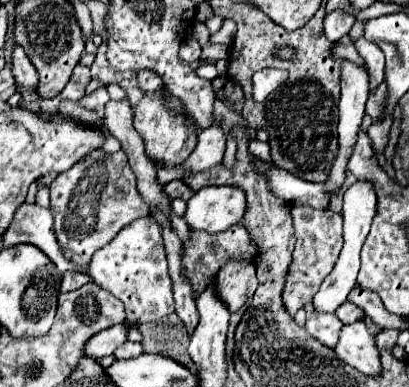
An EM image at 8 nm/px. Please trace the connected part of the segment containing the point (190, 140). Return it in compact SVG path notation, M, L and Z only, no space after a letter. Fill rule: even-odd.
M144 95L144 99L138 103L138 107L134 109L134 127L138 129L138 133L144 139L146 145L146 155L170 169L180 165L182 161L188 159L188 155L194 151L196 147L196 133L190 129L190 121L178 113L172 113L166 105L164 99L160 95Z

